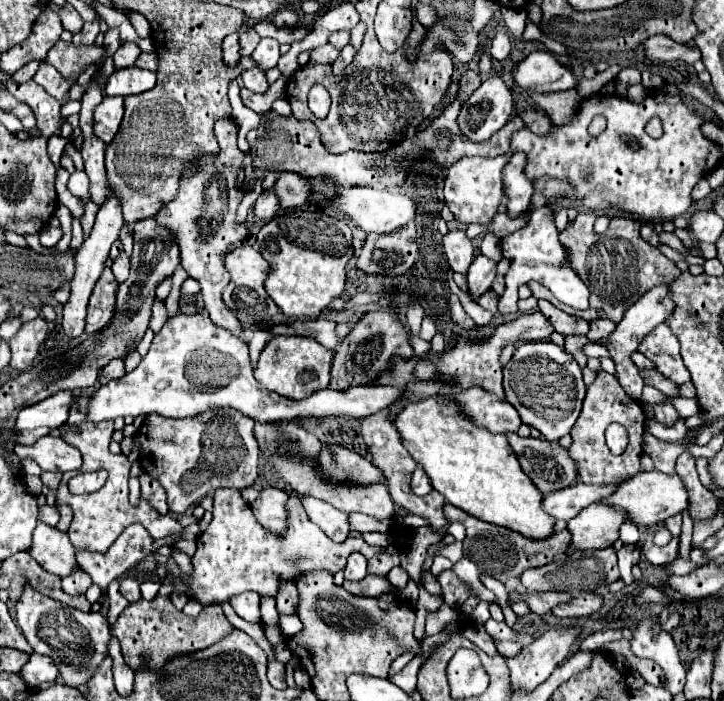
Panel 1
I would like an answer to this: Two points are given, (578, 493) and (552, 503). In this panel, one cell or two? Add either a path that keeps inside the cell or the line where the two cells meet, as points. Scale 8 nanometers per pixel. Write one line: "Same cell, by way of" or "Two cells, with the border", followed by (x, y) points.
Same cell, by way of (564, 500)

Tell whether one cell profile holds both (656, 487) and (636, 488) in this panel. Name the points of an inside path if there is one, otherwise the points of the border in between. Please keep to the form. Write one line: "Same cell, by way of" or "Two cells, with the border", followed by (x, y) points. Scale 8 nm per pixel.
Same cell, by way of (646, 497)

